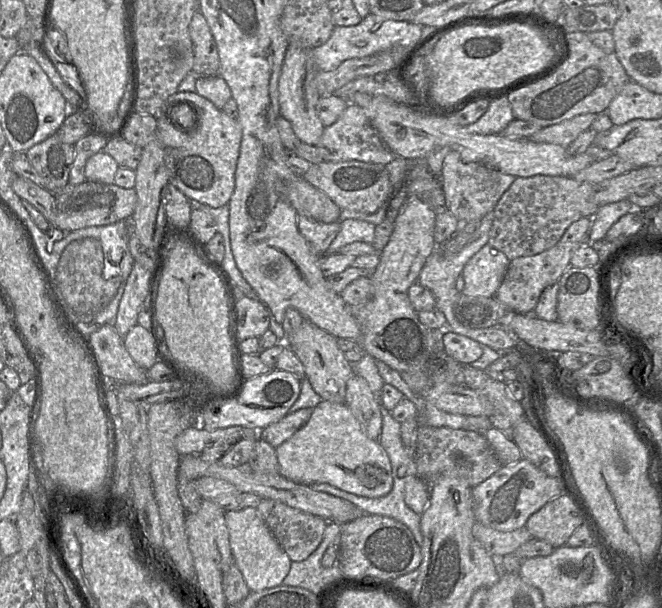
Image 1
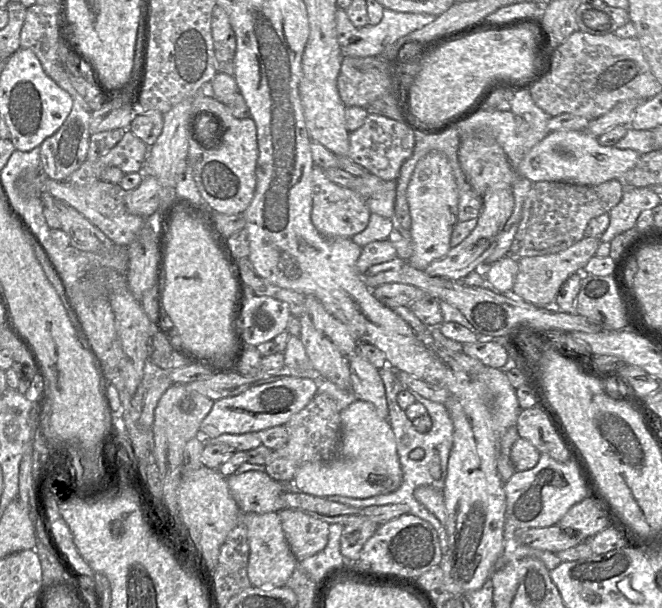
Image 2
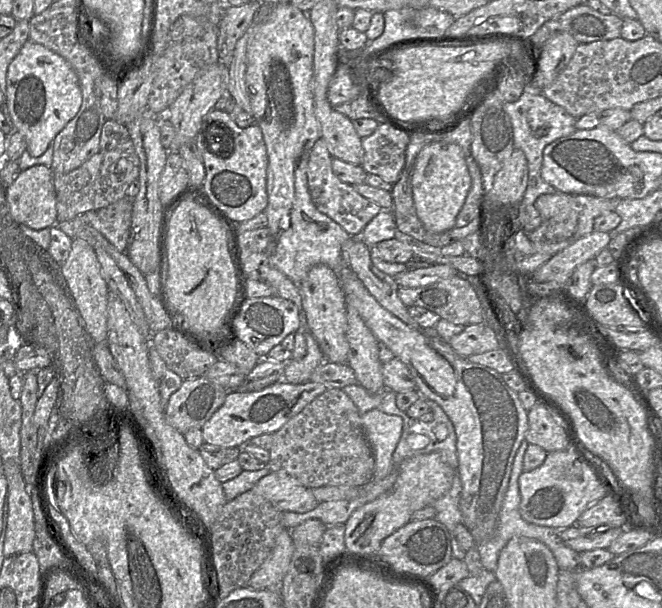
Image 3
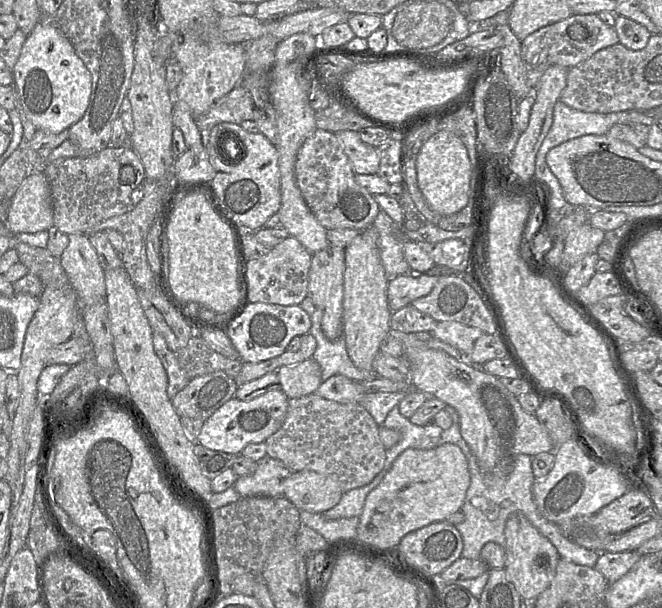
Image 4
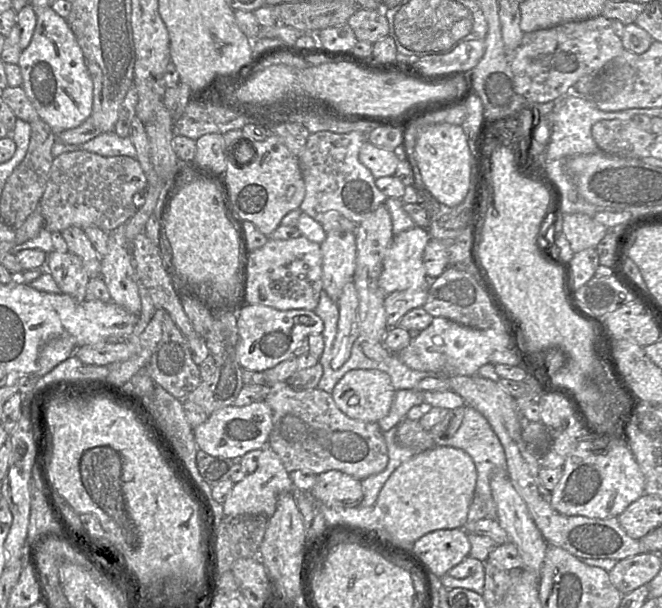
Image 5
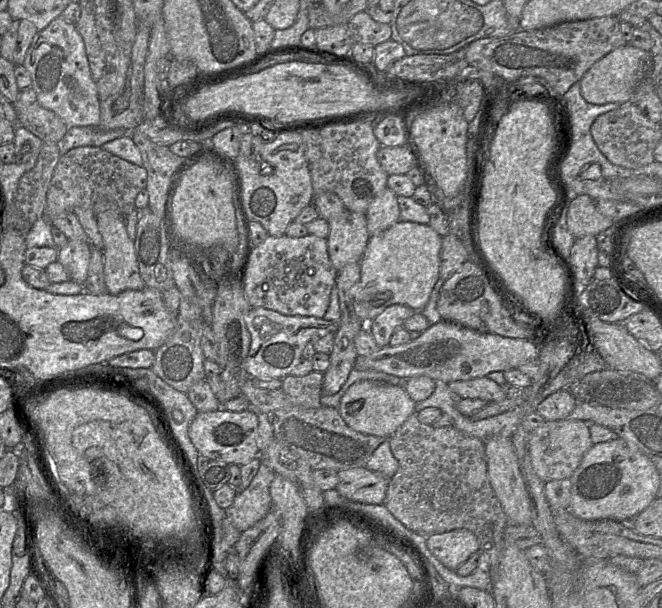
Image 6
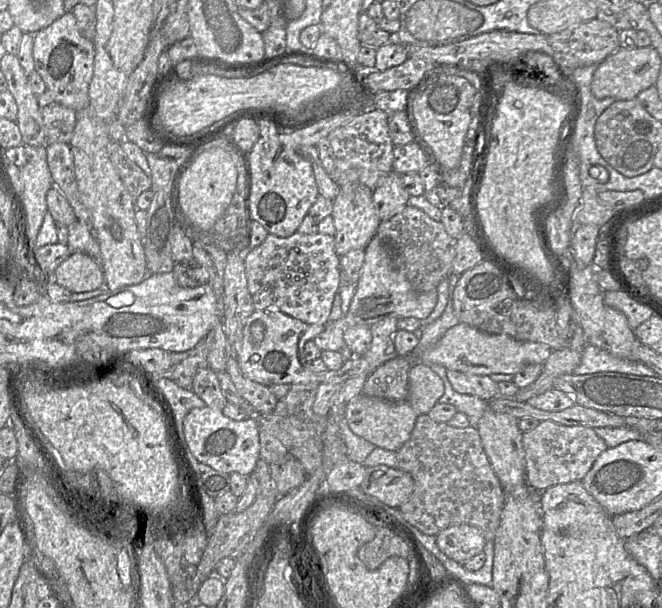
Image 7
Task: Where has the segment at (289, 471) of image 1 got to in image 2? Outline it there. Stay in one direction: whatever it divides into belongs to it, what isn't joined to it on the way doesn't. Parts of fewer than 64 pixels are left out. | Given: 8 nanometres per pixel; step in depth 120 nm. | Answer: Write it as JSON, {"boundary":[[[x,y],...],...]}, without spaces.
{"boundary":[[[356,400],[341,410],[341,432],[339,452],[329,460],[317,460],[301,465],[292,482],[282,483],[295,487],[300,493],[316,497],[332,495],[365,499],[395,491],[402,482],[402,471],[399,463],[395,436],[387,419],[379,417],[373,404]]]}

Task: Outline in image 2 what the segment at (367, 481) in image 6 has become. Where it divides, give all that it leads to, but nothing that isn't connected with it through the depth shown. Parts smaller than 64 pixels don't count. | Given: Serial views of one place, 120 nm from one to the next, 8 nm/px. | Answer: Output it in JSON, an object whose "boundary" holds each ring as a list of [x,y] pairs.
{"boundary":[[[266,472],[234,473],[226,482],[241,512],[264,514],[284,509],[281,494],[288,484],[272,479]]]}

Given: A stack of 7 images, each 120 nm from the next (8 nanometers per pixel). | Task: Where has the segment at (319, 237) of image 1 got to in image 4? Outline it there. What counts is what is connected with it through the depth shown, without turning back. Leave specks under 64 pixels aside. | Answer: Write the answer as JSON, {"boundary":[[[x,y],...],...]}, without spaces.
{"boundary":[[[317,128],[302,144],[295,164],[297,185],[309,209],[327,230],[365,230],[380,212],[374,196],[357,184],[355,175],[336,133]]]}

